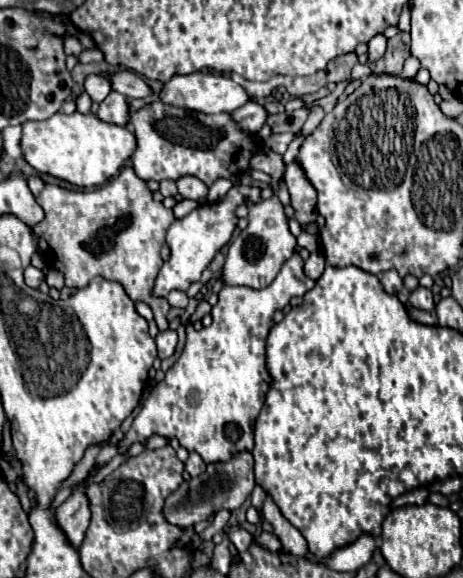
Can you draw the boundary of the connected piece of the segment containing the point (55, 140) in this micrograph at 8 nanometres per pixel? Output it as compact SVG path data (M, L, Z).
M58 111L46 121L24 123L20 147L24 159L38 173L48 173L76 187L92 189L104 185L110 177L114 177L120 171L124 161L132 157L136 149L136 139L126 127L104 123L92 113L66 115Z

